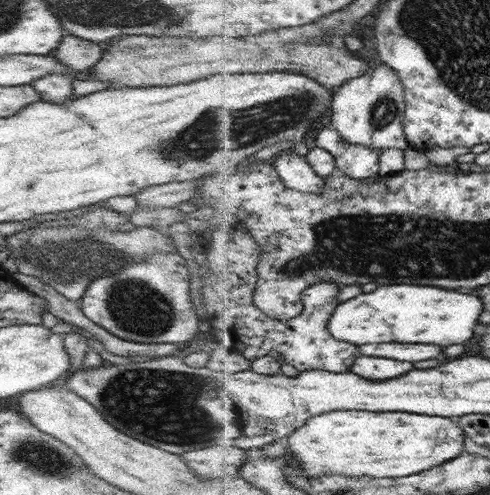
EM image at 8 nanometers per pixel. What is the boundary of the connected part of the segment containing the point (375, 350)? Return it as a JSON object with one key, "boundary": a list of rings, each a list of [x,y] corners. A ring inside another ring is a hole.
{"boundary":[[[363,344],[357,347],[364,356],[394,358],[394,360],[404,360],[404,362],[420,362],[420,360],[432,360],[432,358],[446,358],[446,360],[440,360],[443,362],[450,360],[450,357],[440,356],[444,352],[444,348],[432,346],[432,344]]]}

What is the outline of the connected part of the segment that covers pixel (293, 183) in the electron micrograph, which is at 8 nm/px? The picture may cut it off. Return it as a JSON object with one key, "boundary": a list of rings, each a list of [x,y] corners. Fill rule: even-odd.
{"boundary":[[[283,152],[273,159],[275,167],[281,174],[283,181],[294,189],[301,189],[302,192],[320,194],[325,191],[329,177],[322,176],[308,162],[308,158]]]}

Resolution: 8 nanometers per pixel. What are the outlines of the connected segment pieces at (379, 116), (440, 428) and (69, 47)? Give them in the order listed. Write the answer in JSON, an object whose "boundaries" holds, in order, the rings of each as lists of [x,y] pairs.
{"boundaries":[[[[376,61],[364,76],[334,90],[332,127],[352,144],[366,145],[381,152],[410,149],[404,125],[407,108],[406,85],[387,62]]],[[[338,410],[316,416],[289,437],[292,457],[288,463],[300,465],[308,476],[338,474],[346,476],[375,476],[400,478],[422,474],[458,458],[466,450],[466,432],[455,418],[426,416],[412,412],[364,412]]],[[[64,34],[56,52],[56,57],[61,60],[62,64],[83,76],[100,60],[103,50],[98,43],[73,34]]]]}

